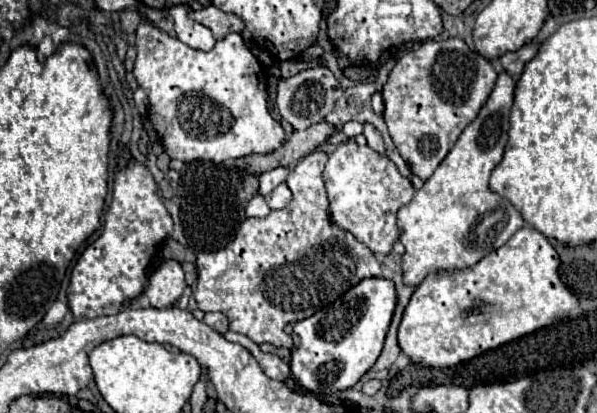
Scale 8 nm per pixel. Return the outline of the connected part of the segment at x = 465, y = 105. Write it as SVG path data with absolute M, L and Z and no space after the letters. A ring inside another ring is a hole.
M459 37L425 41L395 63L381 91L385 99L383 119L395 147L415 175L423 181L433 175L463 129L485 105L497 75L495 65Z

